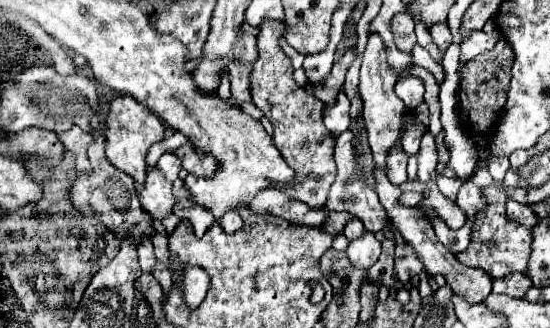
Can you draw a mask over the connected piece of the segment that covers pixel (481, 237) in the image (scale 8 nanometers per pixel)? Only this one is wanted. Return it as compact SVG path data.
M497 184L483 188L481 196L485 200L485 208L479 210L473 218L471 242L469 242L467 250L455 254L455 258L465 266L485 270L491 278L503 278L513 272L525 272L525 264L529 258L529 244L531 244L529 230L523 224L519 224L517 220L511 220L507 216L507 212L505 212L507 192L501 190Z

